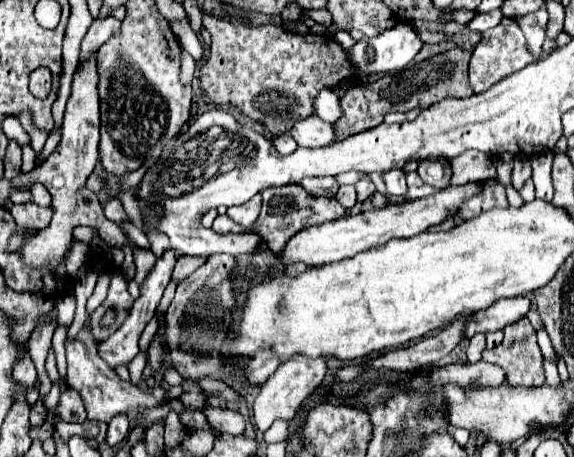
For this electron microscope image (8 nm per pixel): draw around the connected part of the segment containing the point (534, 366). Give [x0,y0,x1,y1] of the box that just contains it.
[482,317,544,387]

